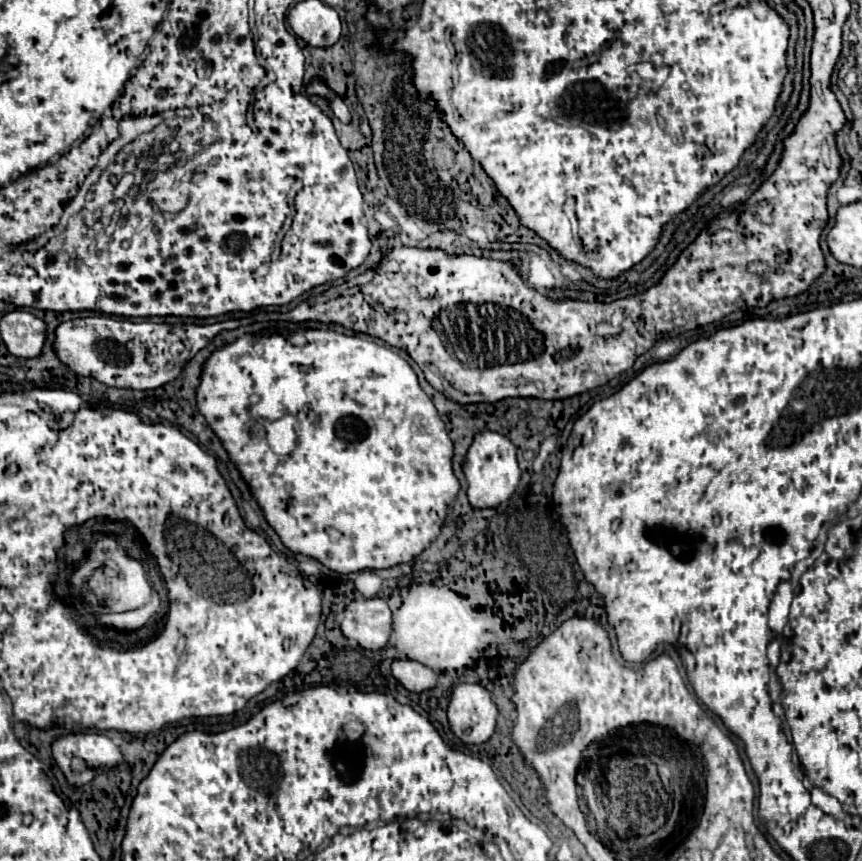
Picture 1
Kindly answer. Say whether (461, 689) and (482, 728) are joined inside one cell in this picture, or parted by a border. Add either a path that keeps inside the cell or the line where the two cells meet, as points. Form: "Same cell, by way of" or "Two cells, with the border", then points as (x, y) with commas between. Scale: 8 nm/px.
Same cell, by way of (477, 701)

